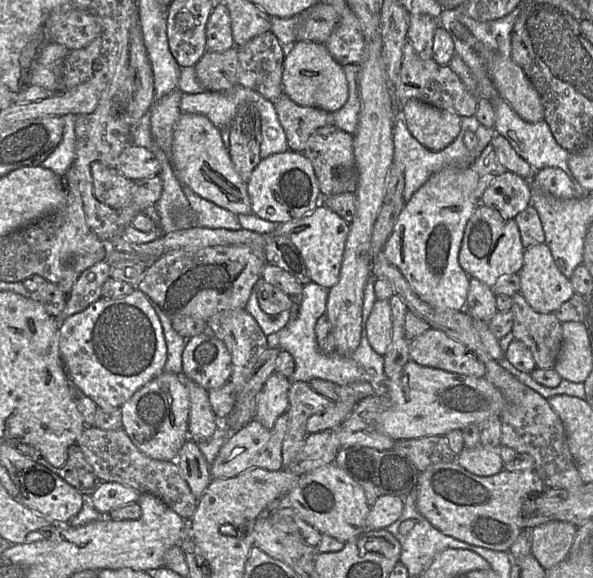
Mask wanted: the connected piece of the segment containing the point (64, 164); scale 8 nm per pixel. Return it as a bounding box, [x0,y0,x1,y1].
[42,114,77,177]

